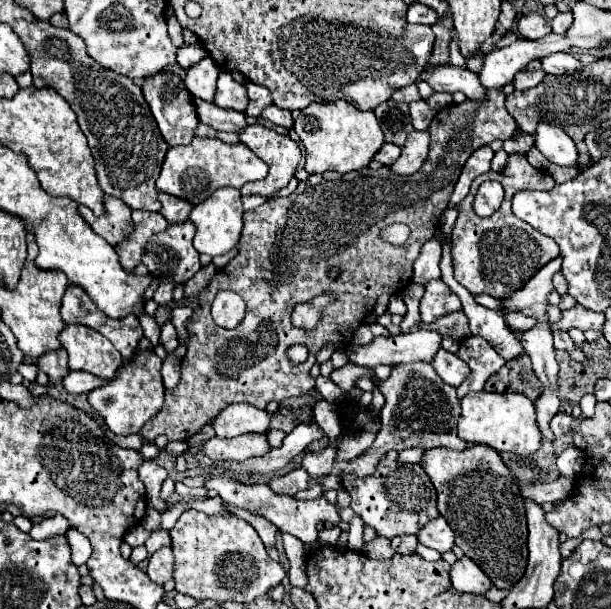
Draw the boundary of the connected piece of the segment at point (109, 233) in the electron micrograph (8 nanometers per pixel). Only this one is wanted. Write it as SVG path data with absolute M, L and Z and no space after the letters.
M104 196L102 202L106 208L106 214L102 214L102 216L94 216L92 210L84 208L84 206L80 206L78 212L98 236L102 236L110 246L114 246L116 242L128 238L128 234L132 232L130 208L126 208L126 204L122 200L116 200L112 196Z

